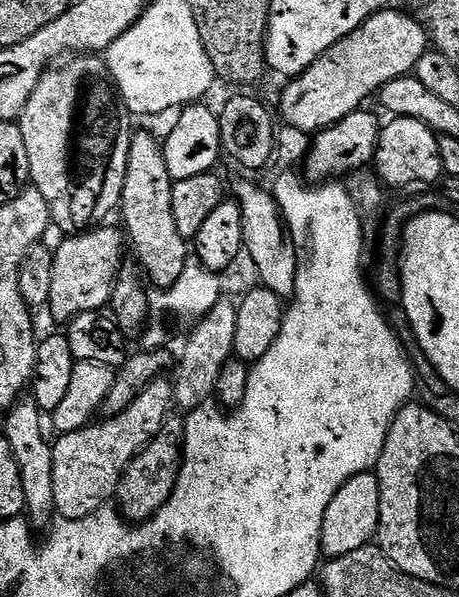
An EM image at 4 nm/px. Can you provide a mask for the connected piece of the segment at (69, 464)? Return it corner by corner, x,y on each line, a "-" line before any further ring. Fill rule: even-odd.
170,379
153,381
119,416
92,422
76,432
65,432
53,444
53,502
56,513
65,520
80,520
108,503
116,495
123,471
133,458
161,430
167,416
172,415
175,385

